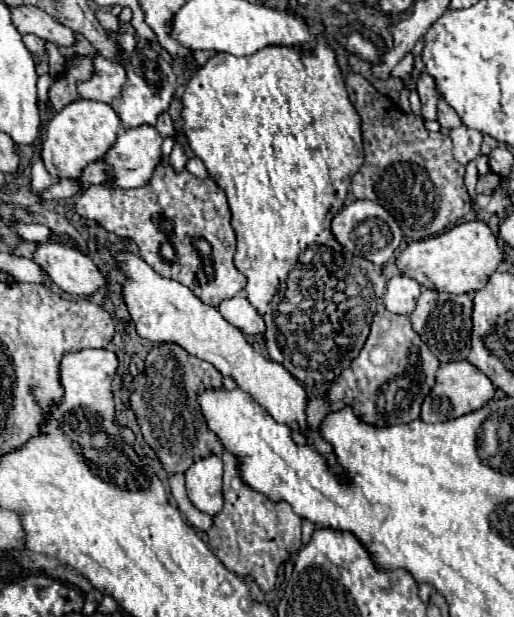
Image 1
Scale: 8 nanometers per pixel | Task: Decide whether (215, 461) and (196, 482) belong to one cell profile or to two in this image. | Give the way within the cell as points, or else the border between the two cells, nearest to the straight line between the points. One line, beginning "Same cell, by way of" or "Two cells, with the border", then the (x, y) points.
Same cell, by way of (200, 485)

